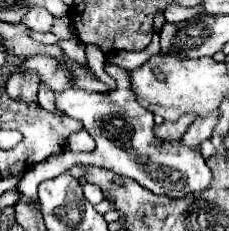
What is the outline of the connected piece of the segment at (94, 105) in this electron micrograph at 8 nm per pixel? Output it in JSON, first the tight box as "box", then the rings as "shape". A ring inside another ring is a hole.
{"box":[17,62,213,212],"shape":[[[109,62],[104,63],[104,70],[108,75],[120,79],[115,92],[99,94],[99,92],[67,88],[59,92],[55,98],[57,110],[75,120],[81,120],[83,128],[95,138],[97,148],[91,153],[72,153],[71,150],[66,149],[57,156],[51,156],[47,162],[41,162],[33,166],[29,172],[25,172],[25,176],[17,184],[17,192],[19,192],[19,198],[29,202],[35,212],[41,212],[39,208],[41,204],[37,200],[37,186],[47,178],[59,176],[71,164],[79,164],[79,162],[109,168],[121,176],[129,176],[137,180],[143,188],[151,190],[153,194],[165,194],[169,198],[185,198],[187,194],[199,194],[211,184],[213,174],[205,164],[205,160],[201,158],[199,148],[181,148],[181,144],[177,142],[161,144],[159,140],[155,140],[153,114],[137,102],[137,96],[131,88],[129,70]]]}

